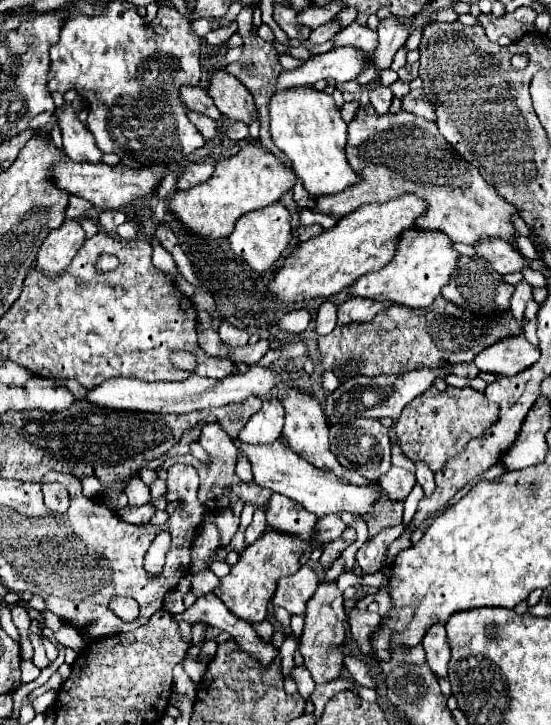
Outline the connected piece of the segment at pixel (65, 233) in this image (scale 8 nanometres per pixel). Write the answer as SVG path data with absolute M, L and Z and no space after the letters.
M66 219L60 229L54 229L54 233L48 233L46 241L42 241L36 255L36 267L48 277L60 275L70 265L84 241L86 233L82 225L74 219Z

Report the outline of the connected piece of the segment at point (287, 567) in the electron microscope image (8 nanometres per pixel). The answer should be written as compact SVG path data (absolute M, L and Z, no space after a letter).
M266 531L254 545L246 547L238 563L230 569L226 577L220 579L220 585L212 591L236 617L248 623L260 623L266 617L268 603L276 591L280 577L294 575L300 569L302 549L310 547L312 541L298 541L296 537L286 537L284 533Z

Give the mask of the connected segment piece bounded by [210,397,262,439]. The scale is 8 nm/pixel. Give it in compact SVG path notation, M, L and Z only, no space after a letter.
M248 397L242 403L232 403L232 405L226 405L226 407L210 409L210 413L218 417L218 423L234 439L240 433L242 425L246 425L246 421L260 409L260 405L262 405L262 401L258 397Z

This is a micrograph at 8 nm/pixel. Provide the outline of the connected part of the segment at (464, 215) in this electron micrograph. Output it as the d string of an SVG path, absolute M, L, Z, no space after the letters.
M364 105L348 123L346 159L356 175L360 175L360 181L342 193L316 197L312 211L340 219L366 203L384 203L412 193L426 203L424 213L414 223L418 231L440 231L454 243L466 245L474 245L480 237L514 239L514 225L510 221L510 215L516 213L514 205L504 201L498 191L482 179L478 169L446 143L432 121L404 111L380 115L372 105Z

